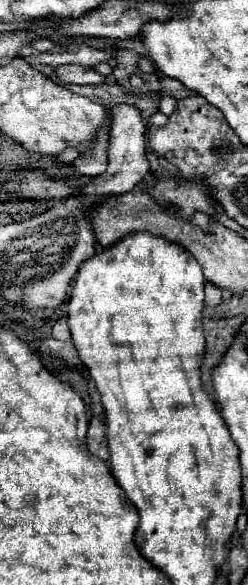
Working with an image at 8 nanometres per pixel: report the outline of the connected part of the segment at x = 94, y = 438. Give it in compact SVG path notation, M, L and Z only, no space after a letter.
M94 417L89 422L86 446L90 454L98 456L104 461L108 460L109 453L104 432L104 426L99 418Z

